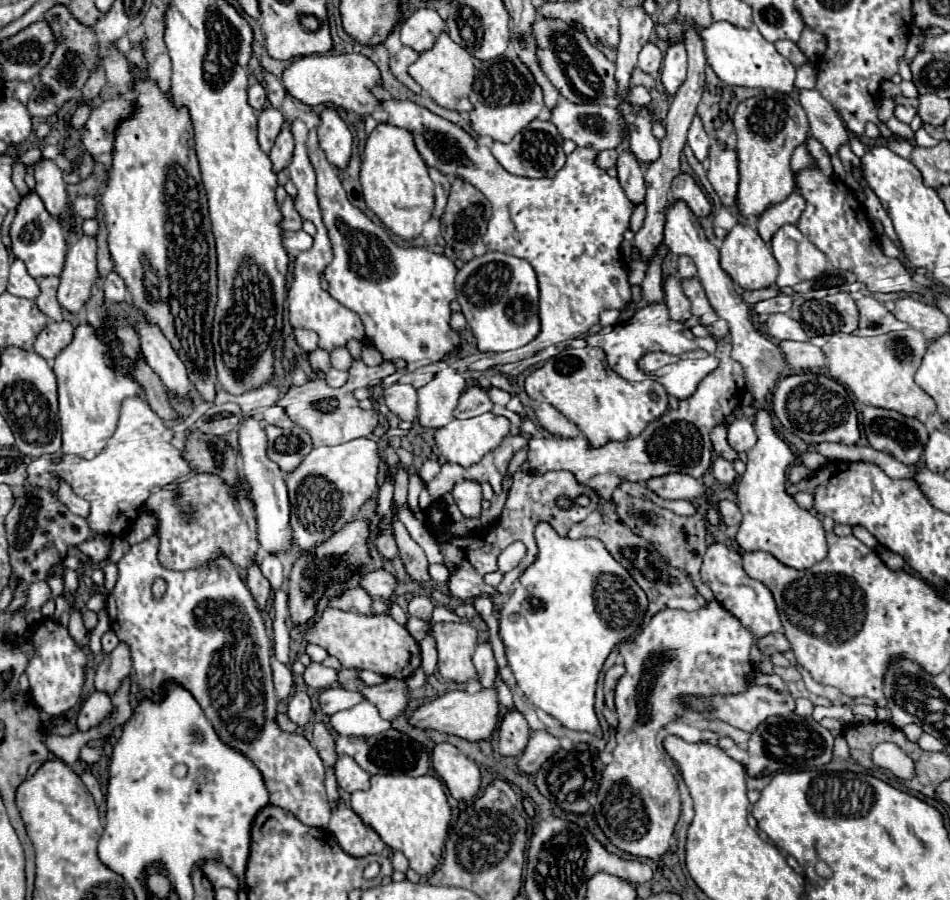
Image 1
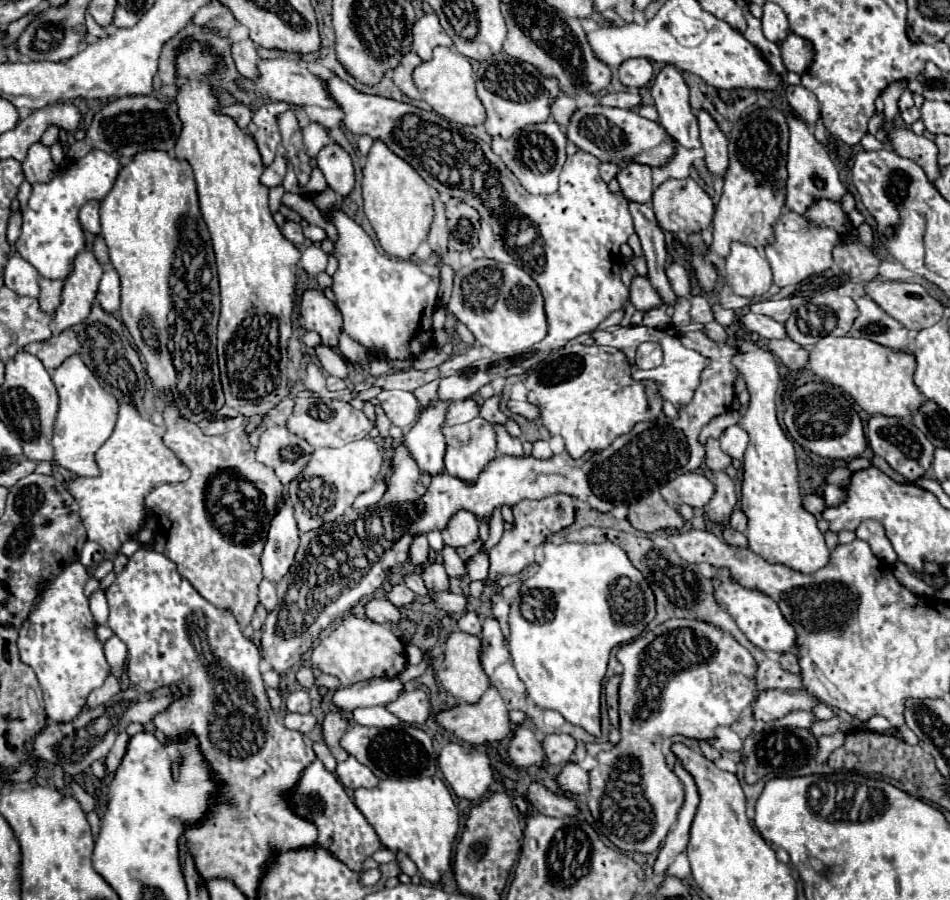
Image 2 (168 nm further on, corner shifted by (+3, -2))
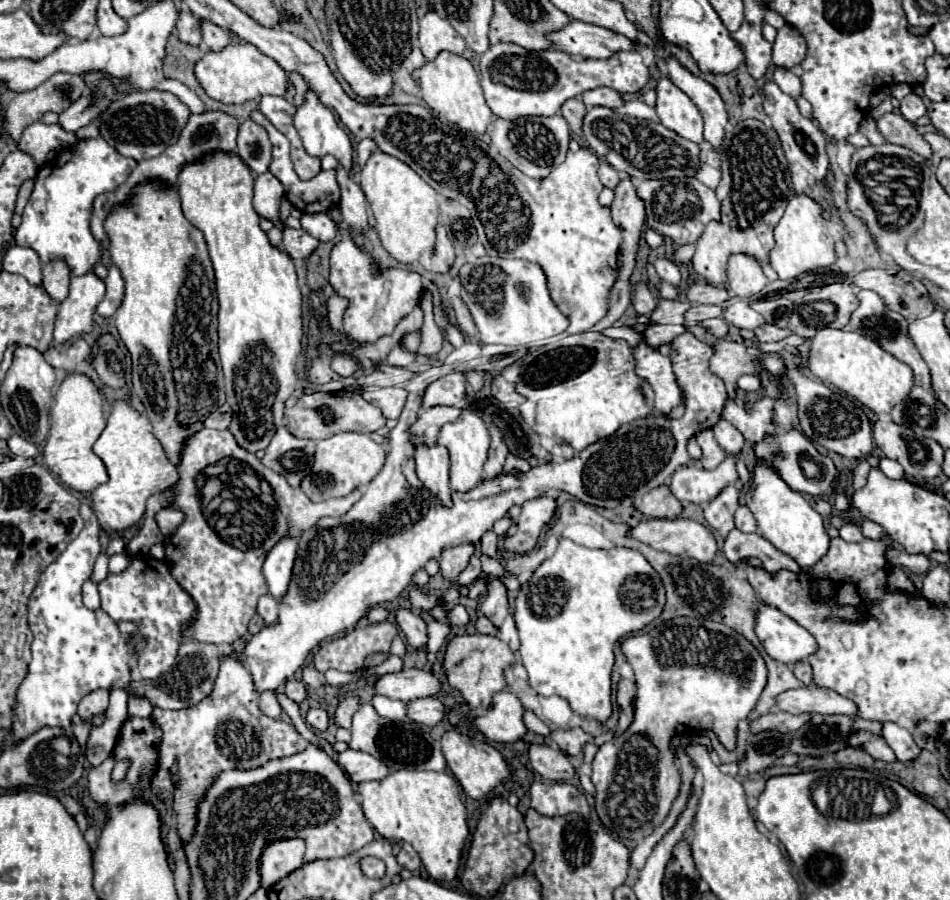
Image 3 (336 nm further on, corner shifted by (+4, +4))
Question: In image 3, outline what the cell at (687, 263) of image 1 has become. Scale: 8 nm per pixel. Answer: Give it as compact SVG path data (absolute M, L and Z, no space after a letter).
M658 258L658 260L654 262L654 266L656 266L658 276L660 276L664 282L668 282L668 284L672 284L672 286L678 286L678 284L680 284L680 270L678 270L678 266L676 266L672 260L668 260L668 258Z

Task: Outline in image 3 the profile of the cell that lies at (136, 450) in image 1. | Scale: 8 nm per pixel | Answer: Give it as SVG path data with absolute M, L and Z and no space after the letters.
M116 400L108 416L108 424L100 434L100 440L94 444L94 452L104 462L110 480L96 490L92 490L92 510L98 518L100 528L106 534L126 532L136 526L144 516L146 500L152 494L162 492L178 482L180 474L176 466L166 456L160 440L152 432L152 422L146 414L136 412L128 402Z

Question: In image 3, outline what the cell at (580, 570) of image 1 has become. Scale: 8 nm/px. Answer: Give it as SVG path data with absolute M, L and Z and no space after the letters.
M560 538L558 542L558 548L554 552L552 558L544 560L532 574L532 578L522 584L520 588L520 594L516 596L516 608L514 608L514 620L516 620L516 628L520 632L520 658L522 658L522 664L524 668L528 670L528 682L530 686L534 688L534 692L538 692L540 696L560 696L564 700L570 702L570 708L580 714L580 716L586 716L586 718L594 718L598 722L606 722L612 714L612 704L610 704L610 674L612 674L612 666L614 666L614 644L624 638L626 634L632 634L632 632L638 632L642 630L646 624L650 624L654 618L660 616L662 608L664 608L664 584L660 580L660 576L652 570L652 566L646 562L646 558L632 550L632 548L622 548L622 546L614 546L614 548L608 548L608 550L592 550L592 548L586 548L586 546L580 546L580 544L574 544L572 540L568 538Z

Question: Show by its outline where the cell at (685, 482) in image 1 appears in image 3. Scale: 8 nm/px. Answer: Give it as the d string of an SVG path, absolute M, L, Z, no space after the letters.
M728 456L716 470L696 468L696 466L682 466L672 474L670 490L678 500L688 500L694 504L710 502L720 494L720 490L732 484L736 474L736 460L738 456Z

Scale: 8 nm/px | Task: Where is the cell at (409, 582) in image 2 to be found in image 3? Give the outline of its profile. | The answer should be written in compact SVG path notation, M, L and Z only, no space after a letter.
M456 604L456 606L452 606L452 608L448 610L448 620L450 620L452 624L458 624L458 626L470 624L470 618L468 618L468 614L466 614L466 610L464 610L462 604Z

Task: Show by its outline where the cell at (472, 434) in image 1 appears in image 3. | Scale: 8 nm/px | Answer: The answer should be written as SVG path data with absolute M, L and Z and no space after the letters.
M464 412L458 422L444 424L438 434L438 444L444 444L450 452L450 486L452 490L468 492L472 490L482 478L482 466L486 462L486 452L490 446L490 436L486 424L480 416L472 412Z

